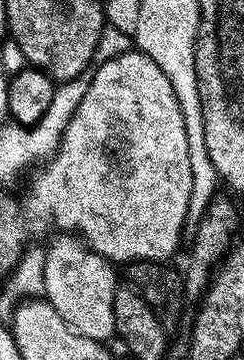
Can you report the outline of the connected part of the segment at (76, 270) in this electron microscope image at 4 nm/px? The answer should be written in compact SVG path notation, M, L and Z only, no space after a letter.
M57 235L53 246L44 250L44 300L59 315L68 329L98 343L109 343L115 337L113 300L119 288L114 262L100 257L76 236Z

